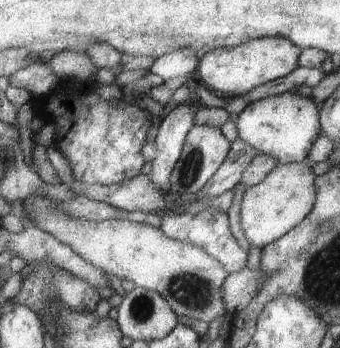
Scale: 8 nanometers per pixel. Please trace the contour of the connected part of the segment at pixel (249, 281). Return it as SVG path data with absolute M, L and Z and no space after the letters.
M246 268L227 276L222 284L222 300L229 316L240 313L250 304L250 300L258 294L264 278L266 276L260 268L256 270Z

